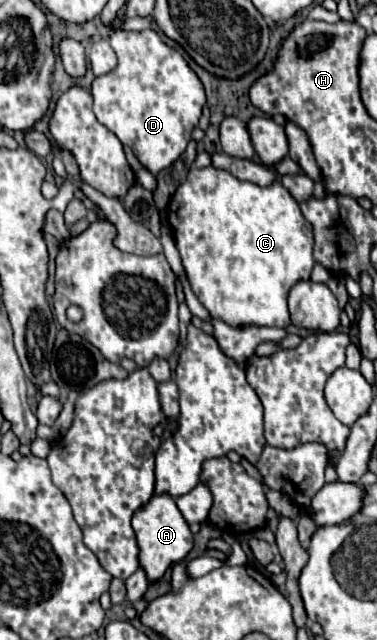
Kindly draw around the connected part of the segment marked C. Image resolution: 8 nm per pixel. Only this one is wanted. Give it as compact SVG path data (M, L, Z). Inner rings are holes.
M190 167L186 181L176 189L168 205L168 221L174 229L174 241L192 291L212 317L222 319L228 325L290 325L286 297L298 281L310 279L314 267L314 231L302 217L298 201L282 187L280 181L260 187L250 181L240 181L224 169Z

